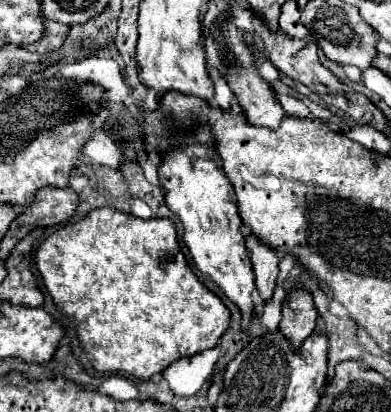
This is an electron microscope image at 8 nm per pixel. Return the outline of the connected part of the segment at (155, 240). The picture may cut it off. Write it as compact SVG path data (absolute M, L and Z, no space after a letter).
M100 208L100 210L92 210L84 220L76 222L76 224L68 224L64 228L60 228L58 232L50 234L42 246L38 248L36 252L36 266L42 274L42 280L46 284L46 290L50 292L54 304L58 306L58 310L72 318L76 328L78 328L78 340L82 342L82 348L92 356L92 364L98 372L126 372L126 374L132 374L134 378L138 380L150 380L154 374L166 370L172 362L176 362L178 358L184 358L184 356L192 356L192 354L198 354L198 352L204 352L208 348L214 348L222 334L228 330L230 326L230 312L228 308L224 306L224 302L214 294L210 292L198 278L196 274L192 272L192 268L188 266L182 250L180 250L180 244L178 244L178 238L176 238L176 226L172 220L158 220L158 218L148 218L148 220L142 220L142 218L136 218L132 214L124 214L120 210L112 210L112 208Z

